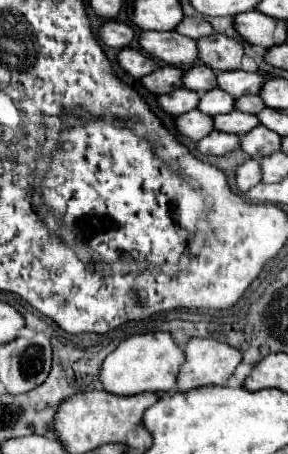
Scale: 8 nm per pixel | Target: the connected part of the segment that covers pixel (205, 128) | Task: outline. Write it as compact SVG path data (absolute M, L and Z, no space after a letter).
M191 110L187 114L173 118L173 124L175 124L177 134L181 134L193 142L199 142L201 138L205 138L205 134L209 134L213 130L213 122L209 122L209 118L211 116L201 114L199 110Z

